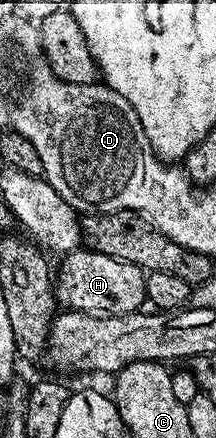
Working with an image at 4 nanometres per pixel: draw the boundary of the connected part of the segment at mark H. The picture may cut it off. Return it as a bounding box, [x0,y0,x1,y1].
[55,248,146,316]

